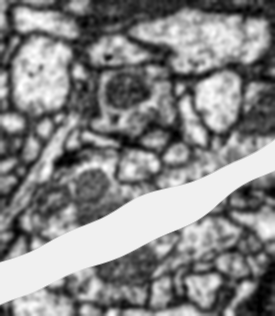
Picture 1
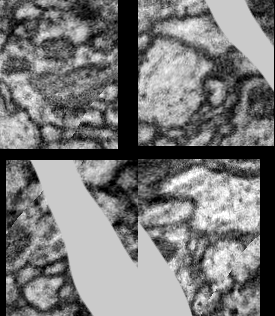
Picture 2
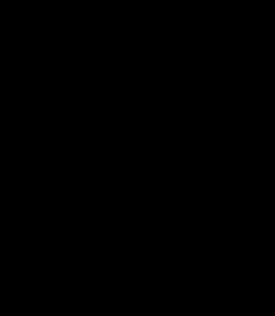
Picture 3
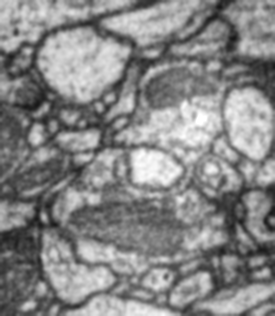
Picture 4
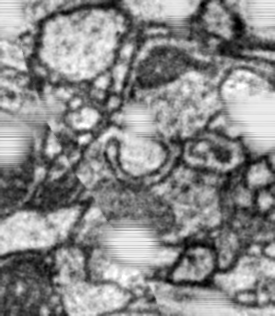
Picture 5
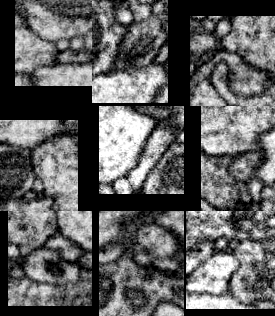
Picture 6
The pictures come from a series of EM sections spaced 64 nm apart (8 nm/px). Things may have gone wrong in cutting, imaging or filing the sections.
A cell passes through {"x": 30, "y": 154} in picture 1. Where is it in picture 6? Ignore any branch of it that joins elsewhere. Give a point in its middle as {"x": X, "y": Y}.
{"x": 198, "y": 44}

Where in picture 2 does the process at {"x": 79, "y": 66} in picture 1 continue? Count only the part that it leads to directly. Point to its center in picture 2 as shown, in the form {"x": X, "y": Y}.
{"x": 217, "y": 90}

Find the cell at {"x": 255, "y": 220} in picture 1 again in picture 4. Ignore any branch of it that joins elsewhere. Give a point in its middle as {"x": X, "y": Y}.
{"x": 257, "y": 204}

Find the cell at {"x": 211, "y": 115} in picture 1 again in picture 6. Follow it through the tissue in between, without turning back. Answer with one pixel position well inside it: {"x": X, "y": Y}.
{"x": 84, "y": 219}

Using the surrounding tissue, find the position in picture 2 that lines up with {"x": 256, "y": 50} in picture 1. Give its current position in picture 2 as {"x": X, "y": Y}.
{"x": 253, "y": 215}

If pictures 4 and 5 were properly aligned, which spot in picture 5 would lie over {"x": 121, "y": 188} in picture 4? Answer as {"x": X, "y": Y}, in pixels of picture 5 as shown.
{"x": 114, "y": 172}

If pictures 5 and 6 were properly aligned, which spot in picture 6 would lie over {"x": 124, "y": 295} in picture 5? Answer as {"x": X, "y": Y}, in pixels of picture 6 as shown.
{"x": 43, "y": 47}

